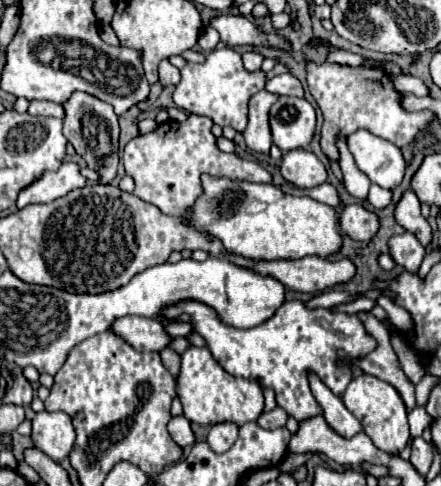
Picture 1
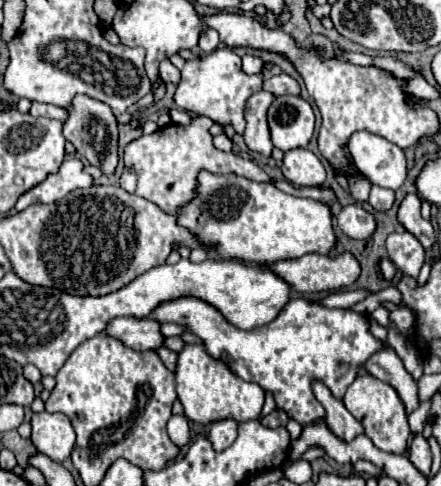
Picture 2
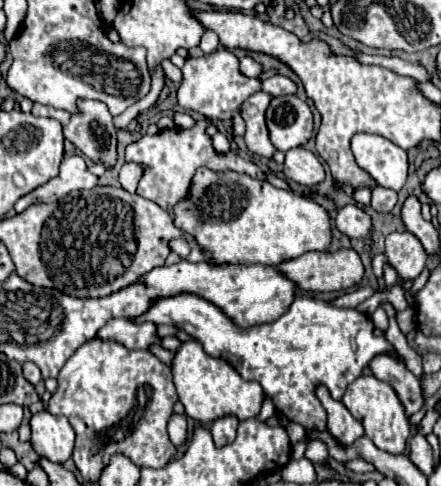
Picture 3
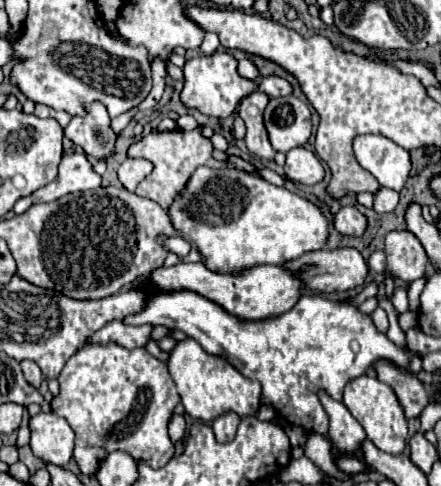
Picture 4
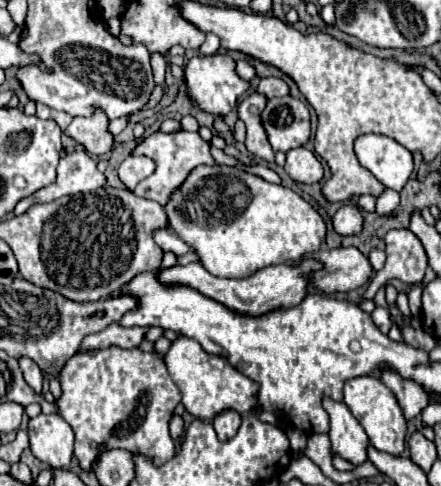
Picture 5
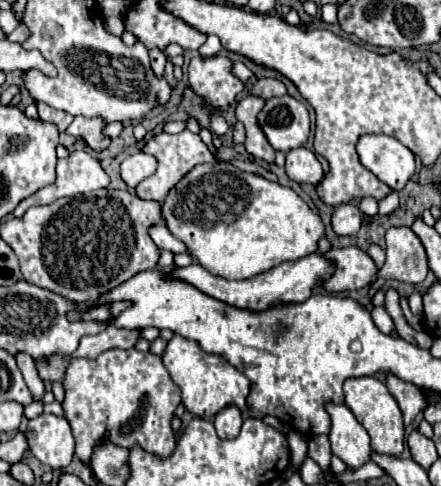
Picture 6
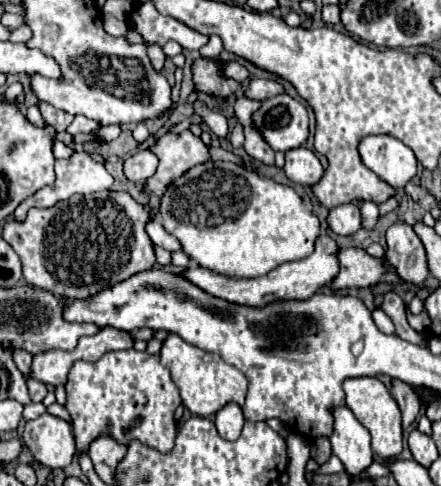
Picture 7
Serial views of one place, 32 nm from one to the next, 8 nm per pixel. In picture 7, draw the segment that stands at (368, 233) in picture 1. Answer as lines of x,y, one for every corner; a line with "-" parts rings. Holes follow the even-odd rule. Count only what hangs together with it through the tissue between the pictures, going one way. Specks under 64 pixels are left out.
340,204
340,206
330,210
328,224
334,230
334,234
350,236
350,234
358,232
360,226
362,226
360,208
356,204

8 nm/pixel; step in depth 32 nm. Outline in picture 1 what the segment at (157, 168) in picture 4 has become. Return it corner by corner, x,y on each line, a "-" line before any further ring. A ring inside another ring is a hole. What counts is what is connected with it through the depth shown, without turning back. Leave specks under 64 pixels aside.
190,114
186,118
185,122
176,122
170,120
157,126
156,130
148,132
148,134
140,134
136,136
134,140
130,140
124,148
124,168
126,168
126,174
134,180
136,188
134,188
134,196
148,202
148,204
154,204
160,212
164,214
170,214
170,216
184,216
190,212
190,208
194,206
196,198
202,196
202,180
200,176
202,174
208,174
208,176
214,176
214,178
230,178
230,180
246,180
246,182
264,182
264,184
270,184
272,182
272,174
260,166
258,162
252,162
252,160
244,160
236,154
224,154
218,150
216,142
214,142
214,134
212,134
212,120
208,120
206,116
199,116
196,114

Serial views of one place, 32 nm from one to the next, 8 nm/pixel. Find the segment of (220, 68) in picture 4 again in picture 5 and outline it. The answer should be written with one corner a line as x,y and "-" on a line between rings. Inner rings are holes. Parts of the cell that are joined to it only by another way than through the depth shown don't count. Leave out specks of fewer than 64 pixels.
214,54
214,56
196,56
184,68
186,80
186,96
192,104
212,116
226,116
232,108
236,108
238,100
250,90
250,82
242,80
236,74
236,62
228,54

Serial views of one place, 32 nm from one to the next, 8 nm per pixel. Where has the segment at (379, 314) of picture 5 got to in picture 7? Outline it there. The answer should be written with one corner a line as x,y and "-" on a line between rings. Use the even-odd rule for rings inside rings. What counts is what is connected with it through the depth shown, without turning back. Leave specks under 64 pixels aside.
376,308
376,310
372,312
372,318
374,318
376,326
378,326
384,334
394,334
394,324
392,324
390,316
388,316
382,308

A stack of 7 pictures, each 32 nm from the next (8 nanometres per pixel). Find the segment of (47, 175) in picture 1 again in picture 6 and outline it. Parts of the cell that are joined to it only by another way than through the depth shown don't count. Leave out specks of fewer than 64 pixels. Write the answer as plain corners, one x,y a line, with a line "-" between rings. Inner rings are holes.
76,150
68,158
58,160
56,166
56,182
34,192
26,200
22,200
14,216
22,216
30,206
36,204
52,204
58,198
64,196
76,196
76,194
88,194
98,188
106,188
110,184
108,174
100,168
100,162
94,160
88,152

